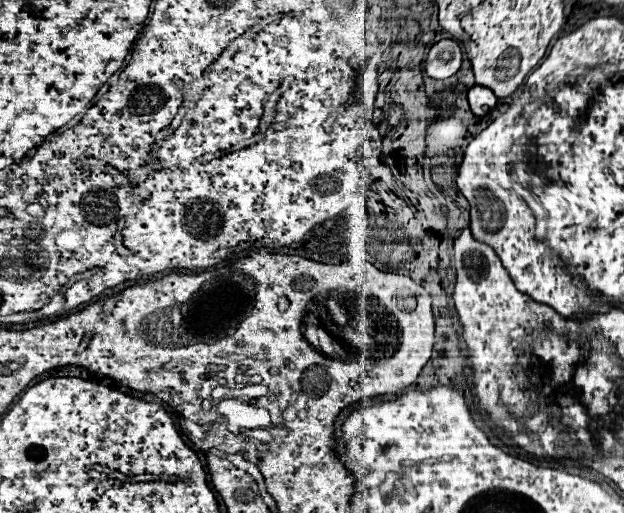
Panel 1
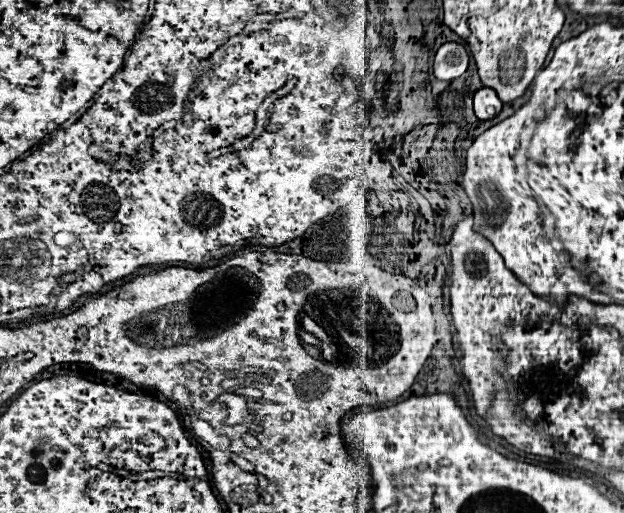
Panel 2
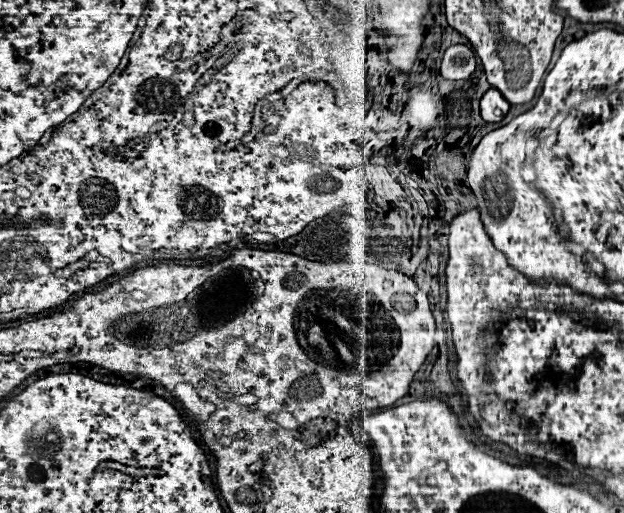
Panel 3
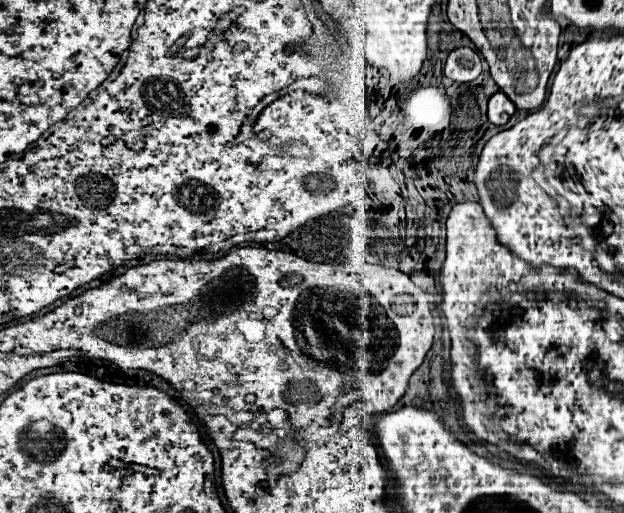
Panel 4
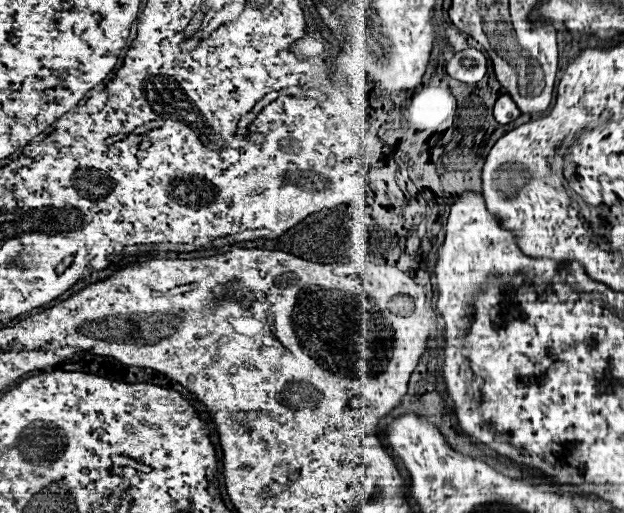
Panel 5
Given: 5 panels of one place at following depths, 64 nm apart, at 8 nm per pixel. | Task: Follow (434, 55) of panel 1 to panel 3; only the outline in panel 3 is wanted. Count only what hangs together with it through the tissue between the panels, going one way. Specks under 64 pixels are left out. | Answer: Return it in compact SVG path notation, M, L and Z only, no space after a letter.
M464 44L448 46L440 60L440 76L446 80L468 78L476 70L476 56Z

